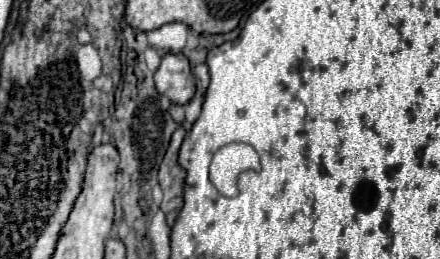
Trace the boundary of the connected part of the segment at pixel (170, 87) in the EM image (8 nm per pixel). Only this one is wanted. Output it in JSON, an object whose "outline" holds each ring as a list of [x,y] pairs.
{"outline":[[[165,54],[155,72],[155,88],[173,104],[187,104],[195,94],[189,60],[183,54]]]}

